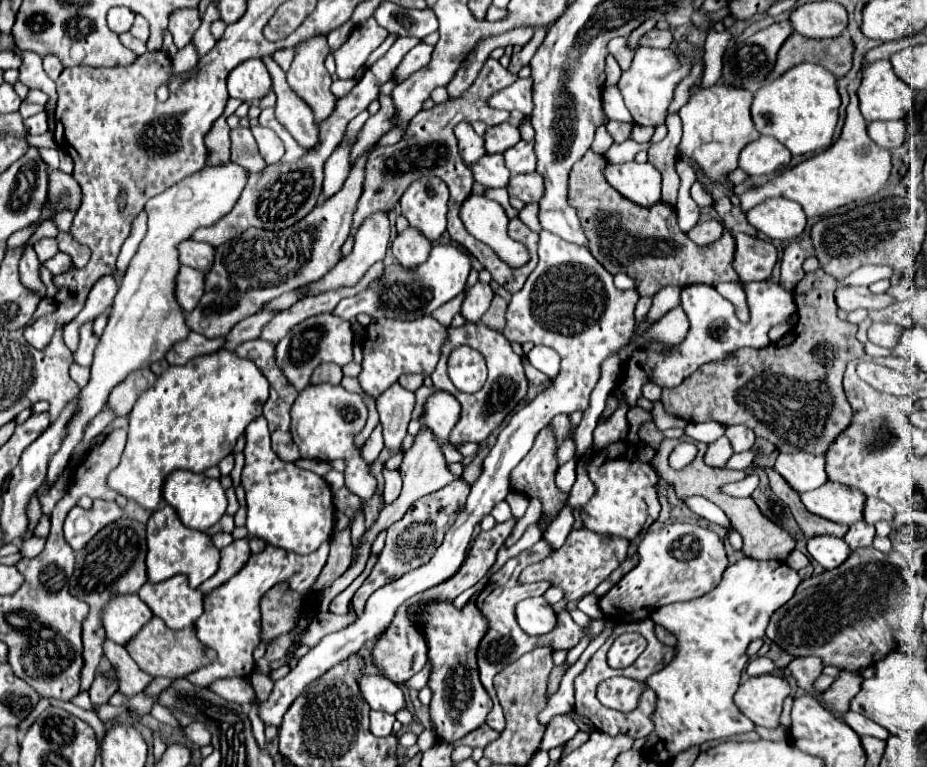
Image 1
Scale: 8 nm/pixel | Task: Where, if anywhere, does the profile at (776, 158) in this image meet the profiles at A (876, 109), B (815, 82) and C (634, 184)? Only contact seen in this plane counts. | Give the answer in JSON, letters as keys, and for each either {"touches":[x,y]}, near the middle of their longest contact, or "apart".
{"A":"apart","B":{"touches":[780,141]},"C":"apart"}

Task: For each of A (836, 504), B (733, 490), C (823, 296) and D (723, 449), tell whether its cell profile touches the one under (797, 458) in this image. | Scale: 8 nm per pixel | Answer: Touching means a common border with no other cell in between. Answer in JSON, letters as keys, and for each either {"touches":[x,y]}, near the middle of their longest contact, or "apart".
{"A":{"touches":[814,488]},"B":"apart","C":{"touches":[801,450]},"D":"apart"}

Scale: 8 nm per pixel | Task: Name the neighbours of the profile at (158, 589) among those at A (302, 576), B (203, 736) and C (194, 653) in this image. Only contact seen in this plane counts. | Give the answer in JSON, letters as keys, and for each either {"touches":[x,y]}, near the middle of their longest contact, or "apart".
{"A":{"touches":[202,610]},"B":"apart","C":{"touches":[169,627]}}

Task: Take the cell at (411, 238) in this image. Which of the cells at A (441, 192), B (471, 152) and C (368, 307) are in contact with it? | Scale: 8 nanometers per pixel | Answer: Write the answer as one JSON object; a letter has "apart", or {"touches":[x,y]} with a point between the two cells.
{"A":{"touches":[421,233]},"B":"apart","C":{"touches":[418,264]}}

